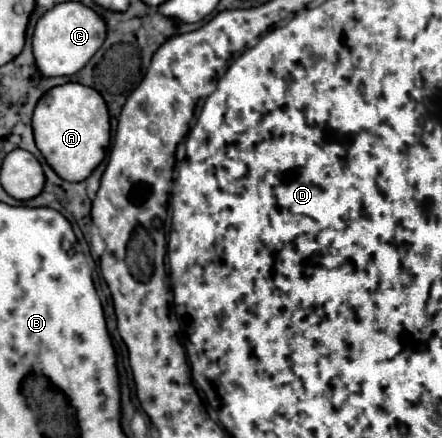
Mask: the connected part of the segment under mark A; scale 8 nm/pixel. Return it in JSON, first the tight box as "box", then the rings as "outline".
{"box":[33,84,111,182],"outline":[[[83,84],[51,88],[35,106],[33,134],[47,164],[67,182],[85,180],[105,158],[111,144],[109,112],[101,94]]]}

